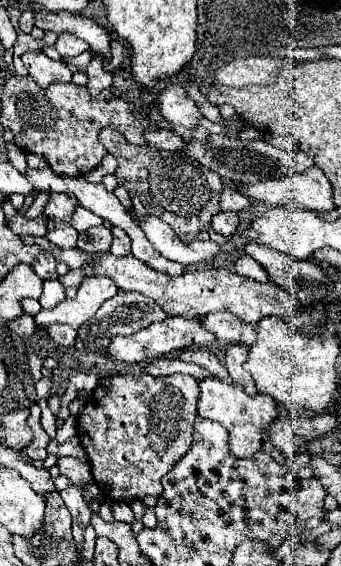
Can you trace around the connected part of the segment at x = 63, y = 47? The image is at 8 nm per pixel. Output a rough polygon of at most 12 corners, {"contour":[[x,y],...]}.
{"contour":[[71,33],[58,35],[54,45],[60,56],[75,57],[90,50]]}

